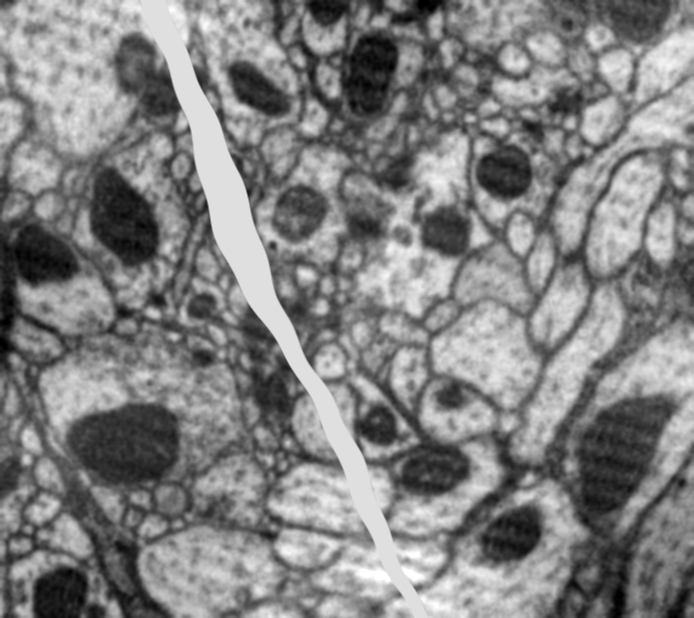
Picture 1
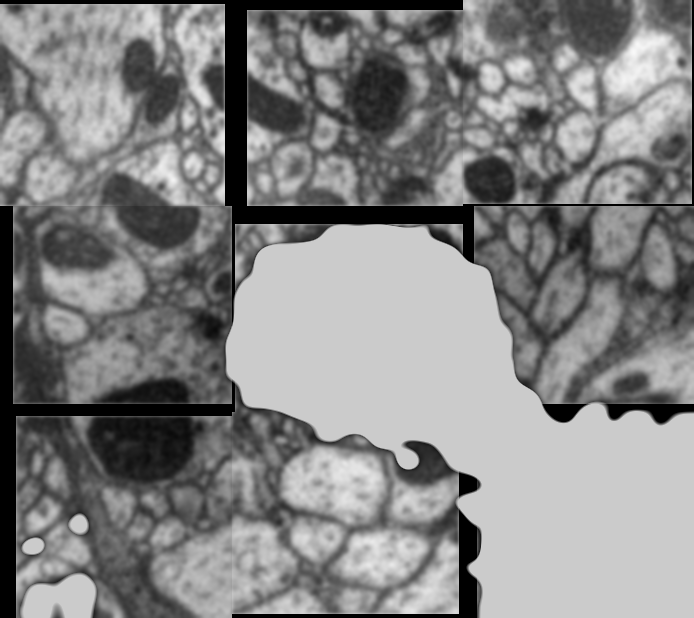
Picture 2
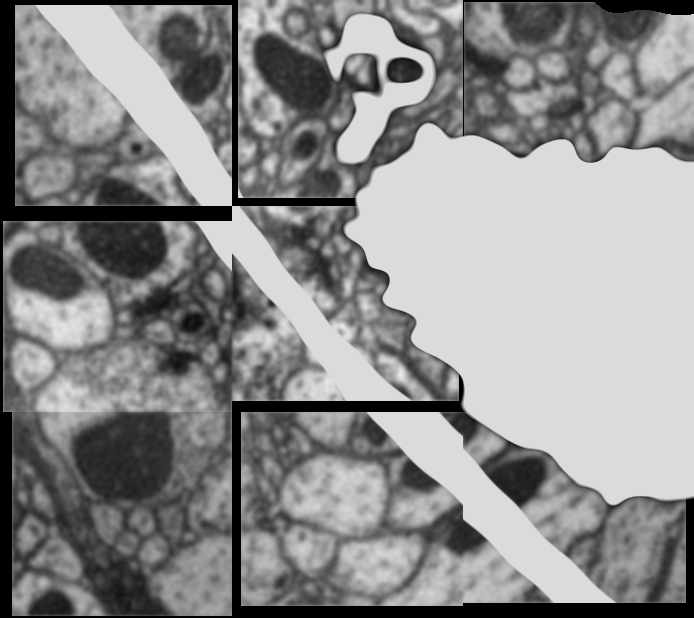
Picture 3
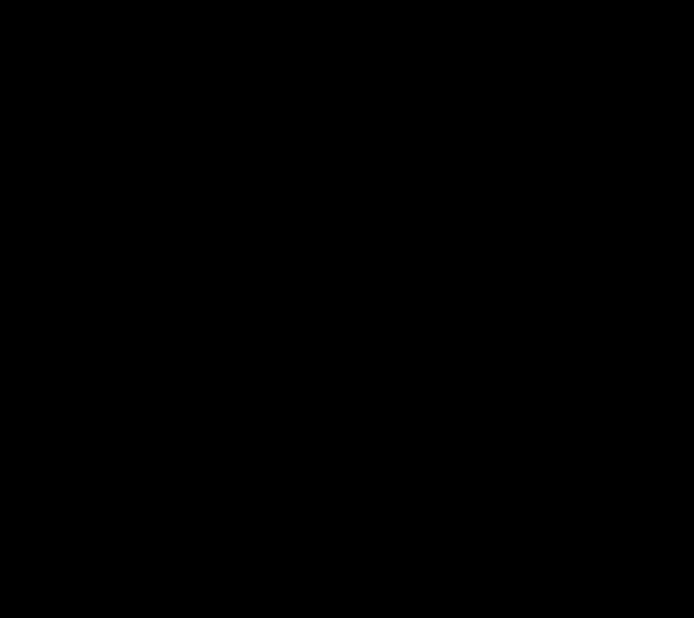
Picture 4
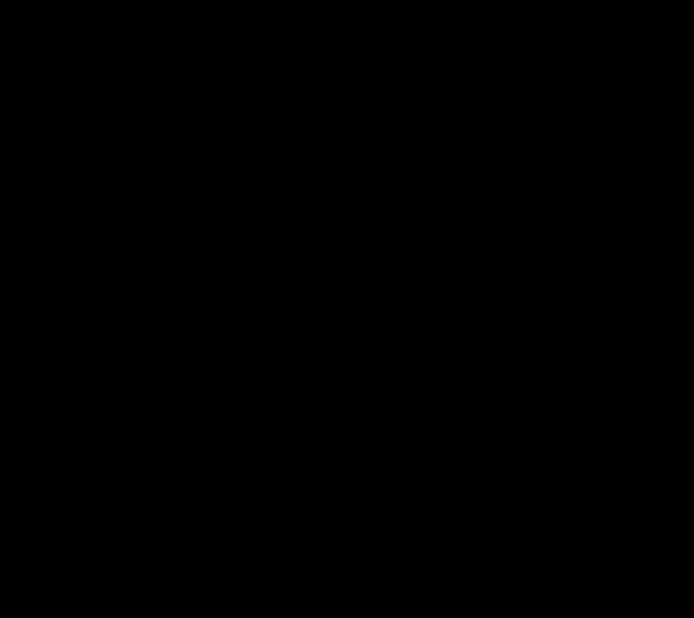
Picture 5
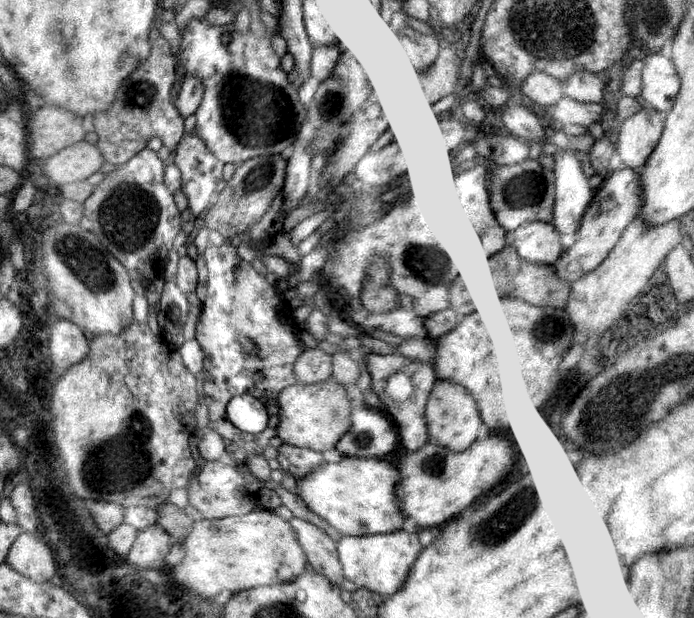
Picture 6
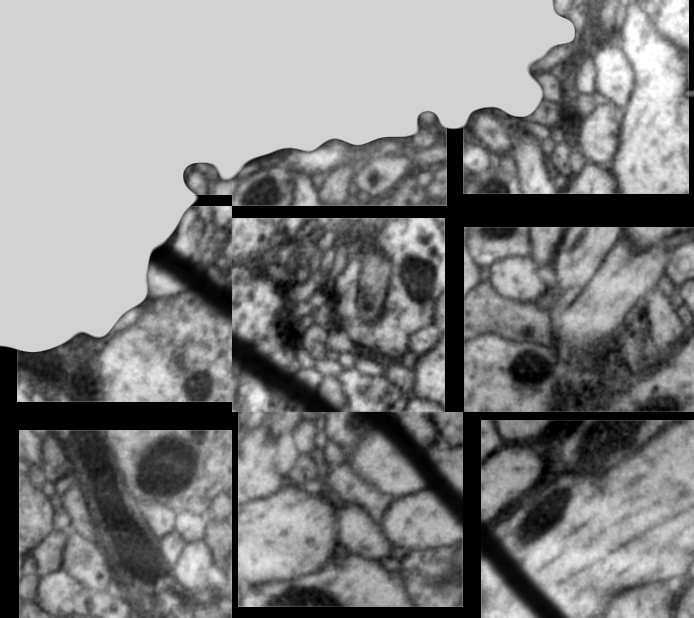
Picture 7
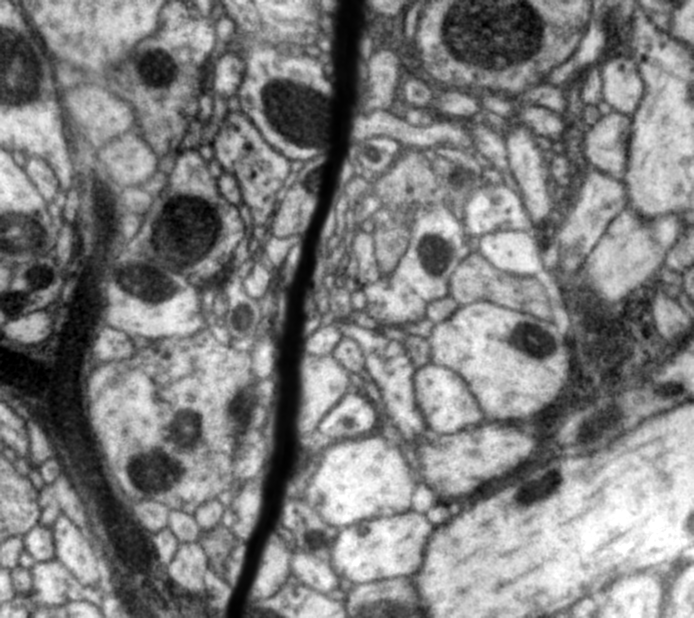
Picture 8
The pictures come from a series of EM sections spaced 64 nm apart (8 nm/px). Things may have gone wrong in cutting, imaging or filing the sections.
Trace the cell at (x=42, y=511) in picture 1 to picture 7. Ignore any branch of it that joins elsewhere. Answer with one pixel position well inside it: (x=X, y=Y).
(x=50, y=554)

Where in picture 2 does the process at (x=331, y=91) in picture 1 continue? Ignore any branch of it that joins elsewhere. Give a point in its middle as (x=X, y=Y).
(x=328, y=92)

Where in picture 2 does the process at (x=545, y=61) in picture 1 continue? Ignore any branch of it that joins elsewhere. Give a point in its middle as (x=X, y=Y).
(x=519, y=68)

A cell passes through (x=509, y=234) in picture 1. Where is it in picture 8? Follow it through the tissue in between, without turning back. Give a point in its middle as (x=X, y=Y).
(x=515, y=253)

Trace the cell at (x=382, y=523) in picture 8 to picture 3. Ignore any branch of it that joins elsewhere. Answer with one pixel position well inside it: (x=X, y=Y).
(x=375, y=568)

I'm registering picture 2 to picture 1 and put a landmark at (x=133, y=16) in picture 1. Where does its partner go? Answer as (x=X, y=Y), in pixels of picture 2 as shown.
(x=135, y=28)

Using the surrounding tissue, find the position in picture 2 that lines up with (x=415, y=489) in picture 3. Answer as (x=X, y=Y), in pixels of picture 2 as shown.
(x=421, y=479)

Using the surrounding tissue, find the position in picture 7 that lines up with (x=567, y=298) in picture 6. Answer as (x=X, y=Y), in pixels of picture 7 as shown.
(x=545, y=336)

